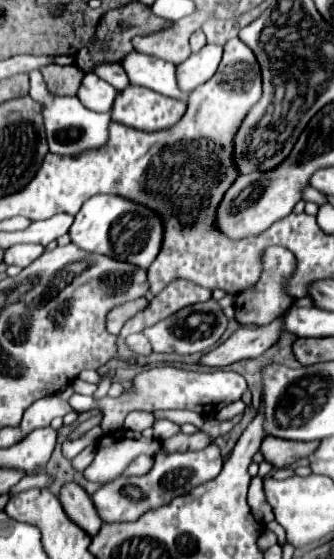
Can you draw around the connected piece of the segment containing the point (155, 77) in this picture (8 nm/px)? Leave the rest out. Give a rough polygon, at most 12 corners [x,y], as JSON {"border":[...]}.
{"border":[[129,53],[121,61],[131,85],[165,97],[179,91],[175,65],[159,57]]}

